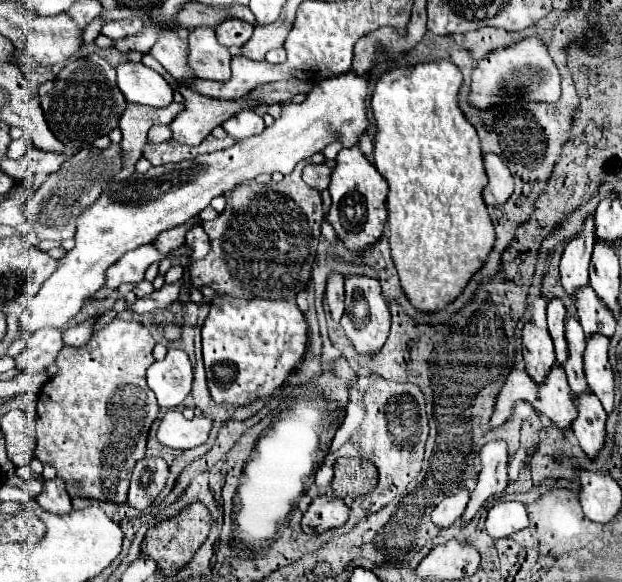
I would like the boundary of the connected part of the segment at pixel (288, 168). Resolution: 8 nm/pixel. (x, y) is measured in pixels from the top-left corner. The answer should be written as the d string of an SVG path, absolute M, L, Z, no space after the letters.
M348 70L340 76L316 82L312 92L302 104L286 104L282 106L280 118L266 128L262 134L246 138L246 140L236 140L234 146L210 154L200 154L192 160L182 160L182 162L172 162L172 164L162 164L162 166L152 166L146 174L134 172L128 180L122 180L120 184L112 184L102 192L102 196L82 212L78 220L78 232L76 232L76 248L66 254L66 258L60 260L58 270L44 282L40 292L32 298L24 314L20 316L20 334L22 338L32 336L40 328L62 328L68 324L84 306L86 298L98 288L102 288L106 280L106 270L118 262L126 252L136 250L144 244L152 244L160 232L174 228L194 216L198 216L200 210L204 210L212 198L222 196L224 192L236 188L242 182L254 180L258 174L290 174L294 166L300 160L310 158L316 152L322 152L328 144L340 142L346 148L352 148L358 144L360 136L368 130L368 118L366 118L366 92L368 92L368 76L370 72L356 74L354 70Z

